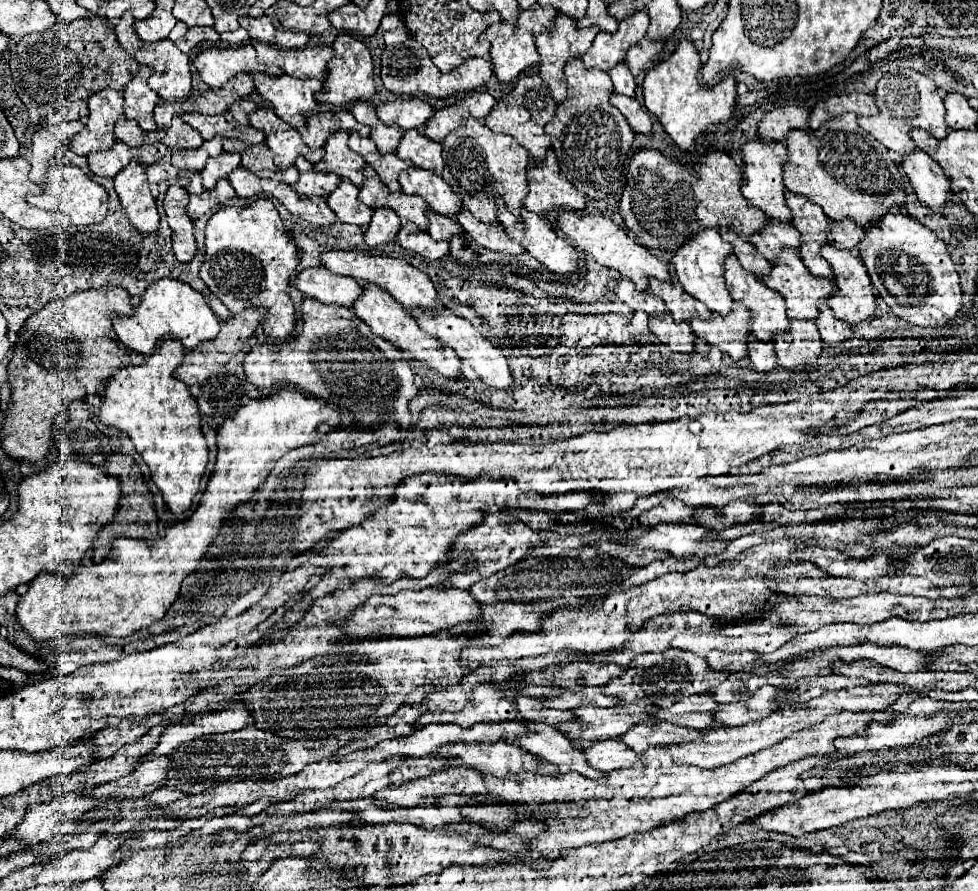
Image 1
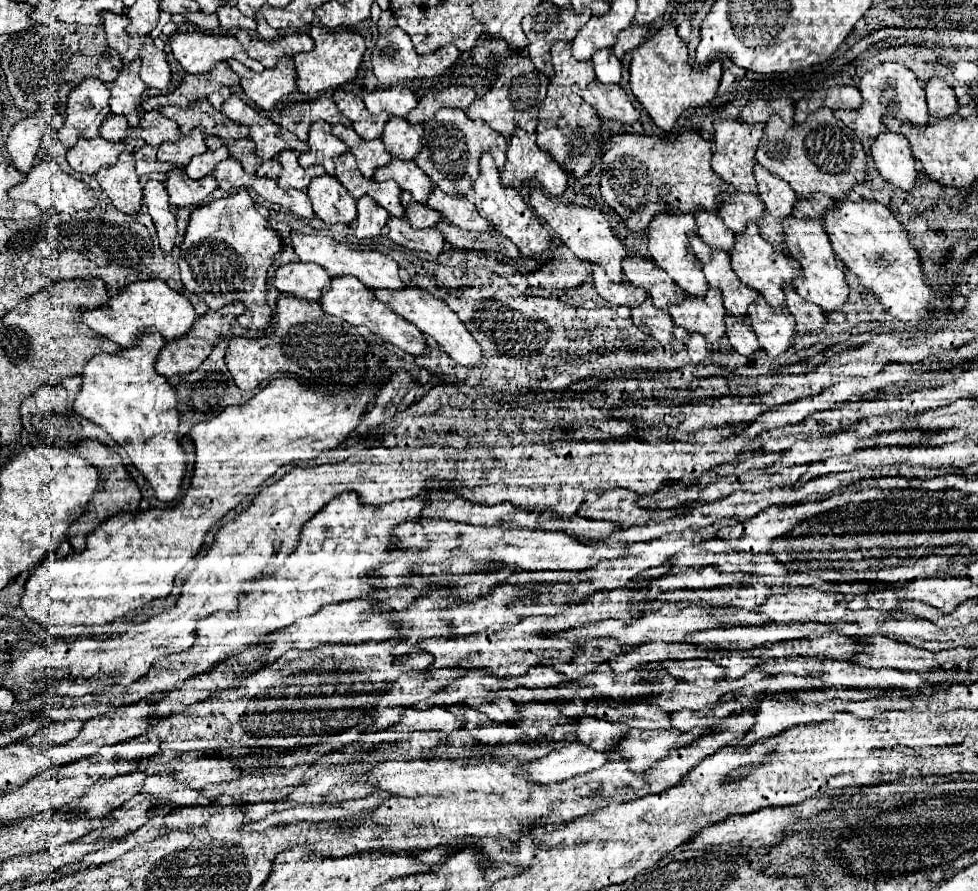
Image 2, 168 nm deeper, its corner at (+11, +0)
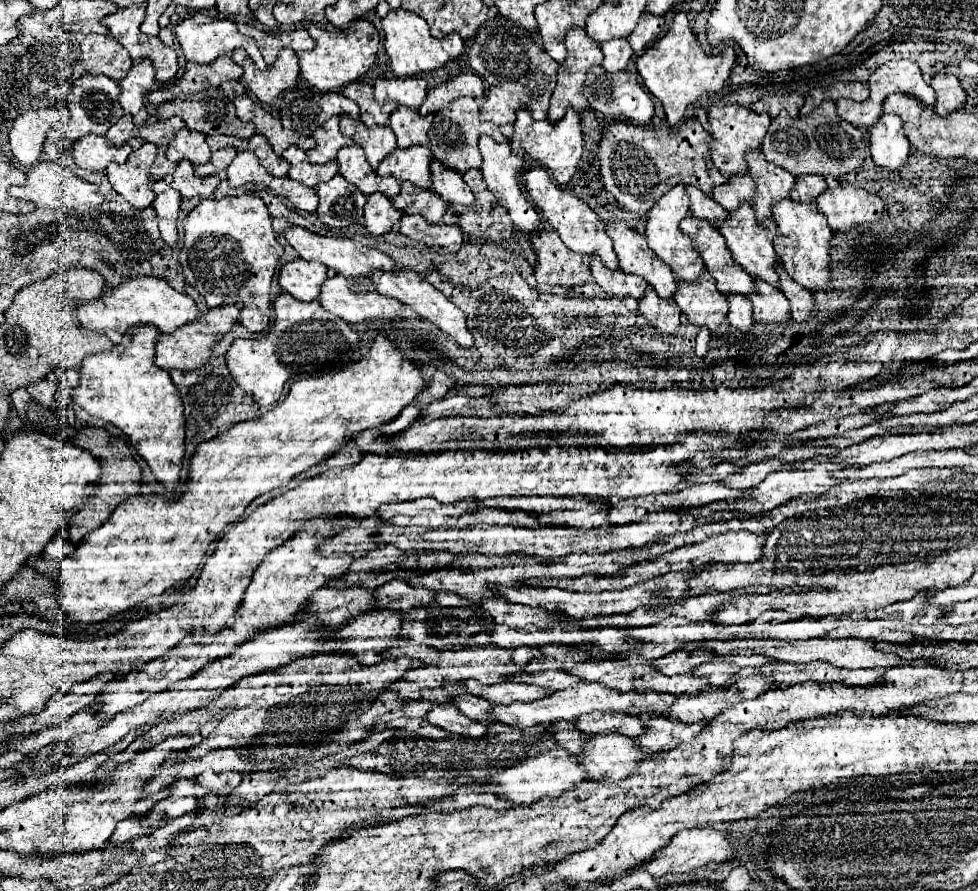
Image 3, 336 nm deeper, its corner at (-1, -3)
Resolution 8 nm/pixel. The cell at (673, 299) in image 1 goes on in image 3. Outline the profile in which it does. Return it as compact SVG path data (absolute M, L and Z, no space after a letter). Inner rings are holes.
M606 224L606 230L614 242L620 268L628 274L644 278L660 298L672 300L678 290L678 280L670 266L654 256L646 244L646 238L630 230L626 224Z

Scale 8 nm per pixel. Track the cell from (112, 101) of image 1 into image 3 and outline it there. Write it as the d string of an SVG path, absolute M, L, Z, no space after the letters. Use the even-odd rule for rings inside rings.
M84 74L70 90L68 94L68 108L70 108L70 122L68 122L68 132L66 136L76 142L86 134L106 134L106 130L116 124L122 116L124 110L118 102L118 94L120 94L120 86L110 80L108 76L90 76Z

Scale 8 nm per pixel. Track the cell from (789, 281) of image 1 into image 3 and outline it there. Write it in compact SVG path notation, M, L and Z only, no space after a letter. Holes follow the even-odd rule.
M740 206L740 210L730 214L728 220L720 226L720 234L726 238L734 262L740 264L748 276L760 278L774 288L780 286L780 278L776 274L776 264L780 262L780 258L774 250L774 238L778 236L778 230L772 228L772 222L762 224L756 220L756 212L752 206Z

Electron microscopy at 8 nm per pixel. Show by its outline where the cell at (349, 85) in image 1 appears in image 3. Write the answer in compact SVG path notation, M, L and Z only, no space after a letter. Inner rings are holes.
M358 20L358 22L352 22L350 26L344 26L338 30L324 30L320 26L310 24L308 32L316 40L316 48L310 52L298 54L300 70L302 70L302 76L320 92L342 90L344 86L352 84L360 76L364 76L376 60L380 38L378 38L378 30L368 20Z

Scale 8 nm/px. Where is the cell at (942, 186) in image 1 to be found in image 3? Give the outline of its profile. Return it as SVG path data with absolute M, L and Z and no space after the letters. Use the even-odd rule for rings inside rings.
M882 114L880 122L870 128L870 156L878 166L894 174L906 166L910 144L904 136L904 126L898 116Z

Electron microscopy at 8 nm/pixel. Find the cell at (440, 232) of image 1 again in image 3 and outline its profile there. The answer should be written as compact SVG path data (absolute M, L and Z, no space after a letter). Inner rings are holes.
M410 182L400 184L400 194L394 198L394 206L404 214L420 214L430 224L438 224L446 214L446 202L438 198L432 190L418 190L418 186Z

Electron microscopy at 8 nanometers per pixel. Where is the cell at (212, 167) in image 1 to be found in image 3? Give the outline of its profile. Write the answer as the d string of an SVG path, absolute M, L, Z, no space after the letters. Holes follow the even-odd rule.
M228 146L226 150L218 150L218 152L212 154L212 158L210 158L206 164L196 166L196 168L194 168L194 174L202 176L202 178L204 178L204 176L220 174L222 170L228 168L228 164L234 160L234 156L236 156L236 150L234 150L232 146Z

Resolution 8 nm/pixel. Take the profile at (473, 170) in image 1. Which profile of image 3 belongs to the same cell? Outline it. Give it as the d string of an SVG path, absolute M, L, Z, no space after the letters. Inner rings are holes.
M458 98L454 102L450 102L448 106L444 106L442 110L438 110L438 114L434 116L432 128L428 130L428 138L430 138L430 150L432 156L442 162L446 168L464 174L470 168L480 168L482 166L482 158L480 158L480 150L478 150L478 140L480 136L492 136L498 142L506 142L508 138L500 132L500 128L496 124L490 122L480 122L478 118L478 104L474 98Z

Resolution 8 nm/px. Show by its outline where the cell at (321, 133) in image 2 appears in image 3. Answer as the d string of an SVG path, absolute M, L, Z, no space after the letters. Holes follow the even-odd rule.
M330 118L326 124L322 124L314 134L312 138L316 140L316 148L314 150L308 150L308 158L312 164L326 164L326 162L332 162L336 160L336 152L344 146L352 146L354 142L344 136L338 128L340 124L340 118Z

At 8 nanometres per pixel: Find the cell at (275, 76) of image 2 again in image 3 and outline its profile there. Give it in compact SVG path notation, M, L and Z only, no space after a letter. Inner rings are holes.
M242 48L232 52L232 60L244 68L242 80L262 104L272 104L284 90L292 88L298 82L298 56L290 48L280 50L274 66L270 66L268 70L258 70Z

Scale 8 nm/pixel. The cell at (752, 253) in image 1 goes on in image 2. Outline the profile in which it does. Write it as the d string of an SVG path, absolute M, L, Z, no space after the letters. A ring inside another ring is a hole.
M698 211L696 215L696 227L698 235L712 247L718 247L722 251L730 251L734 245L734 233L722 223L722 219L716 213L710 211Z

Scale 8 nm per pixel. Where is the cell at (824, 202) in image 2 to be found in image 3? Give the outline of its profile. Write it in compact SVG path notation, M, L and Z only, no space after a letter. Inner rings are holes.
M806 176L806 178L796 180L796 188L792 192L792 198L796 198L798 202L816 202L816 198L820 194L824 194L826 190L828 190L828 184L824 178Z

